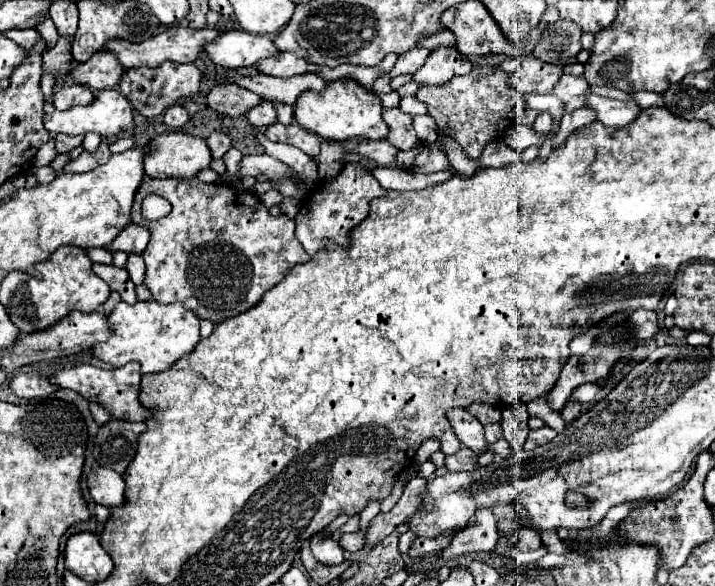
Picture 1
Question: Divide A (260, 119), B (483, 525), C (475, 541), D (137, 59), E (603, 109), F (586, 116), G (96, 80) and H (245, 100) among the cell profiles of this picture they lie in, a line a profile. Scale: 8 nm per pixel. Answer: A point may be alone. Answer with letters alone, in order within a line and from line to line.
A
B C
D
E
F
G
H

